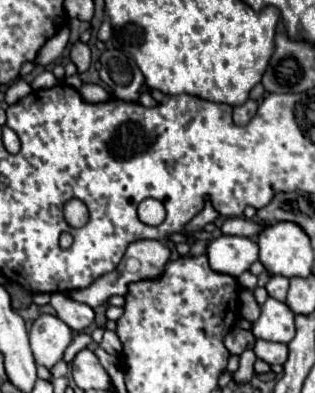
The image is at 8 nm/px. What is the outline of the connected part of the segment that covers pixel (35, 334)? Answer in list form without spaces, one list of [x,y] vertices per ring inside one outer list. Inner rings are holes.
[[[41,315],[35,319],[29,331],[31,339],[31,349],[35,355],[35,361],[39,365],[45,365],[51,369],[57,361],[61,361],[63,351],[73,339],[71,329],[67,327],[65,321],[61,321],[57,315]]]

